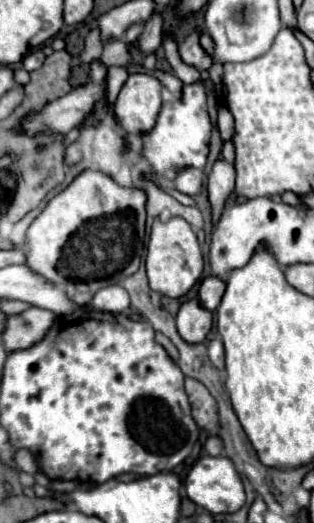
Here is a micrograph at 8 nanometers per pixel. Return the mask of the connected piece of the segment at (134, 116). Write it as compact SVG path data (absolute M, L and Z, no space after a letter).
M133 73L115 101L115 121L127 135L143 135L155 127L159 109L161 83L147 73Z

